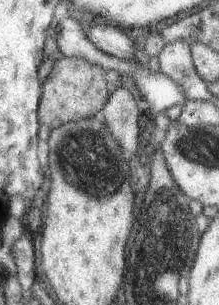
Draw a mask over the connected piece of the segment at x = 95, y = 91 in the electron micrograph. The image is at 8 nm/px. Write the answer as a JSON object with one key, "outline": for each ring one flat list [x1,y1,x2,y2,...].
{"outline":[[59,57,41,85,42,93,38,109,40,123,53,130,76,119,96,117,98,111,101,111,109,101,106,74,103,67,86,59]]}

